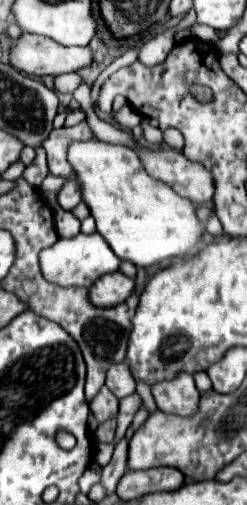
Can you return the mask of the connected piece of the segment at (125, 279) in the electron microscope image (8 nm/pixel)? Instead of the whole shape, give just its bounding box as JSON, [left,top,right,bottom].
[90,272,136,306]

